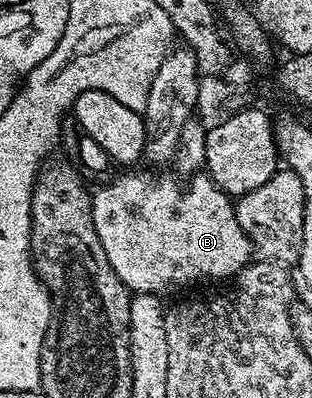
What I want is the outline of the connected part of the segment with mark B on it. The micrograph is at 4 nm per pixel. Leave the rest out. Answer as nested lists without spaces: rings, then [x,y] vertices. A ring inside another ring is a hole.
[[[123,172],[120,178],[113,179],[108,186],[103,186],[99,191],[94,191],[91,194],[91,215],[93,216],[93,228],[101,240],[101,248],[105,248],[105,256],[109,260],[113,272],[117,272],[117,276],[126,284],[128,290],[135,294],[162,295],[163,290],[169,289],[170,286],[191,286],[194,282],[207,282],[210,278],[227,278],[226,280],[231,280],[244,266],[252,261],[253,247],[241,226],[237,224],[235,202],[221,188],[217,188],[215,181],[207,177],[206,173],[200,172],[194,175],[188,181],[191,183],[188,184],[187,190],[182,190],[171,178],[163,178],[158,182],[151,174],[127,173],[131,172]]]

